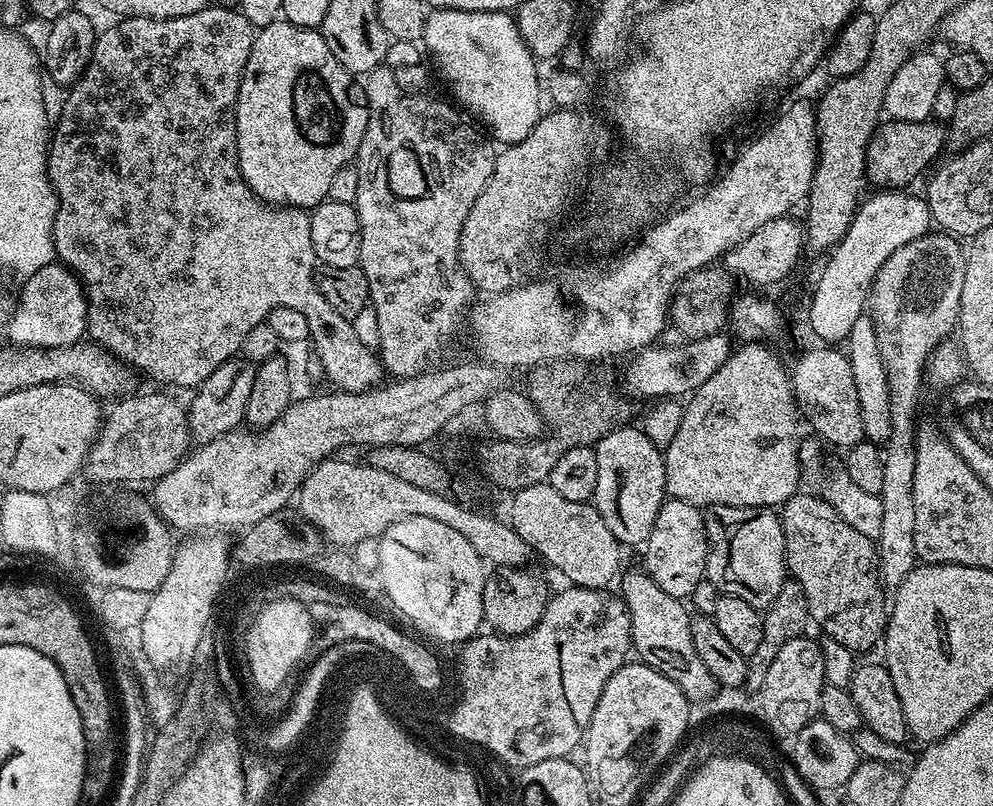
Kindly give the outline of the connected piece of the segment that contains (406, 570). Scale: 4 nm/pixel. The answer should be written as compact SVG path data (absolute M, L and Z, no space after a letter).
M411 516L391 524L378 539L381 546L378 573L384 581L384 592L392 599L393 606L406 619L412 620L417 633L425 632L426 635L433 636L444 644L460 646L481 631L484 624L482 594L486 579L486 571L484 572L486 564L480 559L474 546L470 546L470 542L466 542L466 538L458 534L458 530L450 530L450 526L442 522L434 522L434 518Z

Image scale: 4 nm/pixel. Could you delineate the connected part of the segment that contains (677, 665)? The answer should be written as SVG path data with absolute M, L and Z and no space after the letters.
M647 571L632 572L624 581L621 579L619 595L625 602L630 614L630 630L632 631L631 651L638 655L639 663L658 670L670 682L674 682L682 690L689 702L708 700L718 692L716 679L702 666L702 658L698 658L698 650L694 650L694 638L690 638L689 609L684 600L666 594L648 577Z

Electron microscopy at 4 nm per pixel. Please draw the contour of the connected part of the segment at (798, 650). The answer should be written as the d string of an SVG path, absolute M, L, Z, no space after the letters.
M803 636L791 639L778 650L777 657L766 670L762 687L749 695L749 704L764 708L761 723L775 736L793 739L806 725L817 719L820 711L821 691L825 686L824 667L819 643Z

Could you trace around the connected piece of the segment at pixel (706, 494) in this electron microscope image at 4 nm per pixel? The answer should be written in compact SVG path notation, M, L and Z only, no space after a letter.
M744 342L726 358L725 364L702 386L698 386L696 392L687 397L686 403L683 405L684 413L680 419L678 426L678 434L674 434L674 442L670 442L670 446L663 449L664 465L666 466L666 486L665 493L673 500L681 500L682 502L690 502L695 504L701 510L707 510L712 506L738 506L739 508L770 508L779 509L802 488L802 473L800 470L800 445L802 436L796 433L796 420L798 421L798 409L796 399L792 393L792 382L790 379L789 369L784 368L784 364L780 361L780 356L772 348L764 342Z

